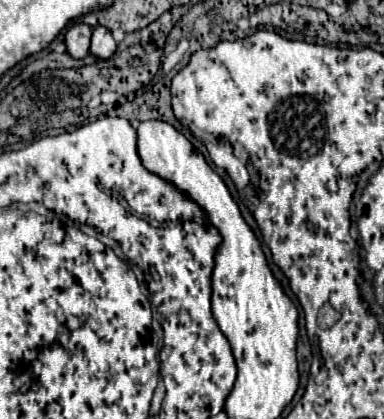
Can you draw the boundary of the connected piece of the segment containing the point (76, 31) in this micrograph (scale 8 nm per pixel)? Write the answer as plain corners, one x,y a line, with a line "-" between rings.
81,22
73,24
65,34
65,44
67,52
73,58
85,58
89,54
89,44
91,44
91,26

